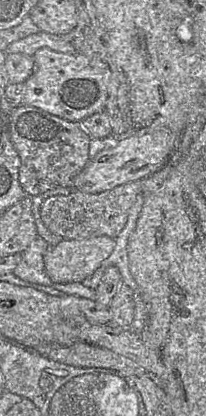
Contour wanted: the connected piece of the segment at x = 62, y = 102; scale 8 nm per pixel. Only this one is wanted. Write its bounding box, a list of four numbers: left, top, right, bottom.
[23,48,107,122]

